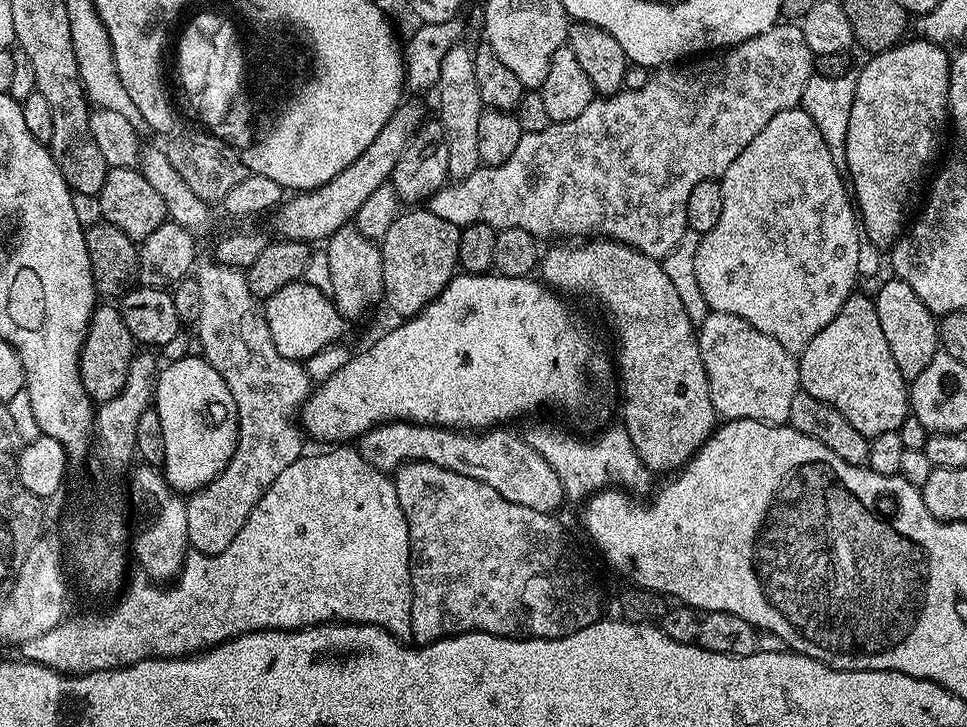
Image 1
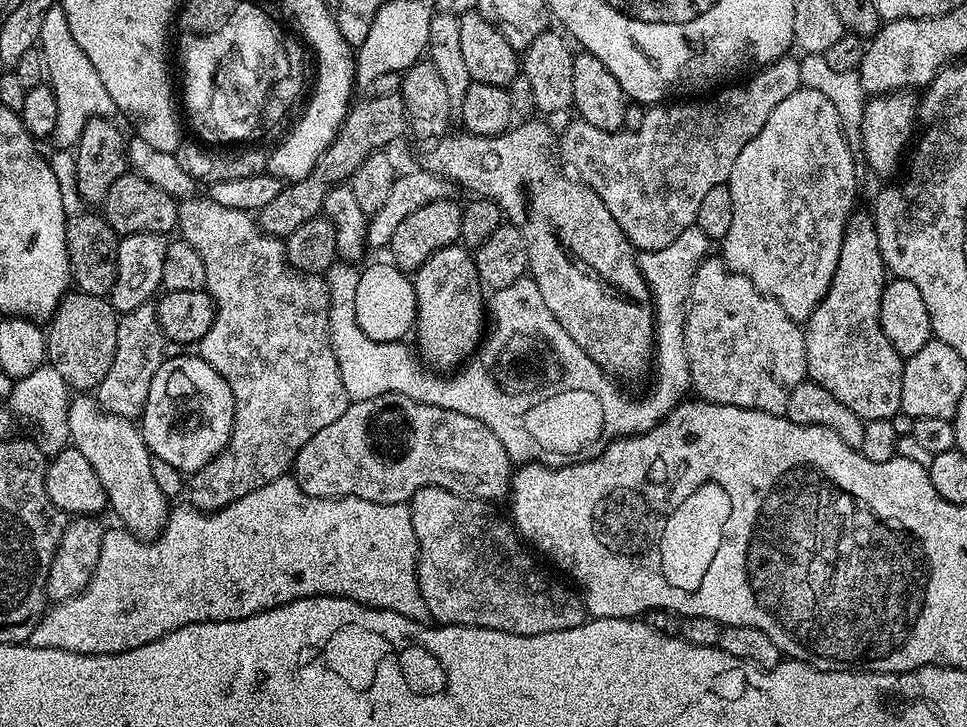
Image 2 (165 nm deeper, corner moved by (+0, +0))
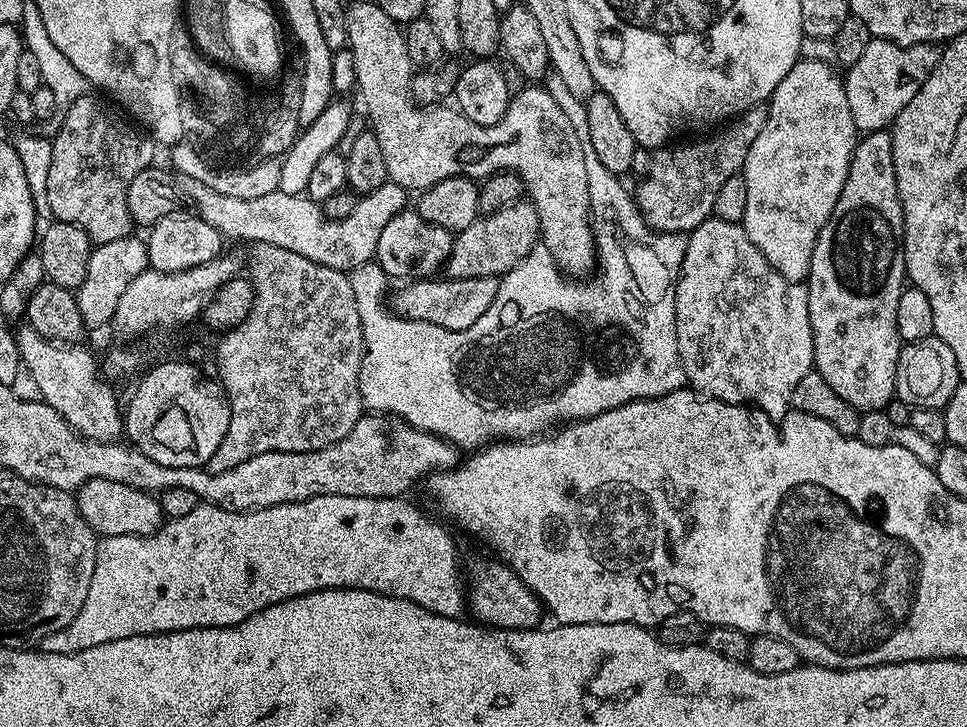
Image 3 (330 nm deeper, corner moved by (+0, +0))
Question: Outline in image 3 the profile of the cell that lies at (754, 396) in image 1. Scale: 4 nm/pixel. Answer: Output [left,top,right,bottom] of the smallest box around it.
[674,218,814,421]

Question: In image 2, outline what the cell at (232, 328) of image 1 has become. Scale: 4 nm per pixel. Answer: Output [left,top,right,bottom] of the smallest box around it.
[179,194,350,512]

